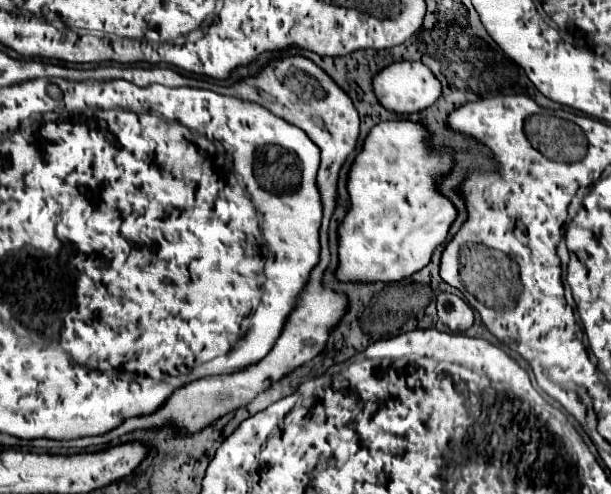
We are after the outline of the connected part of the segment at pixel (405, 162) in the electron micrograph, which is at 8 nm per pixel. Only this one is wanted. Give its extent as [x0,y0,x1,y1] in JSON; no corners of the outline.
[339,119,457,281]

